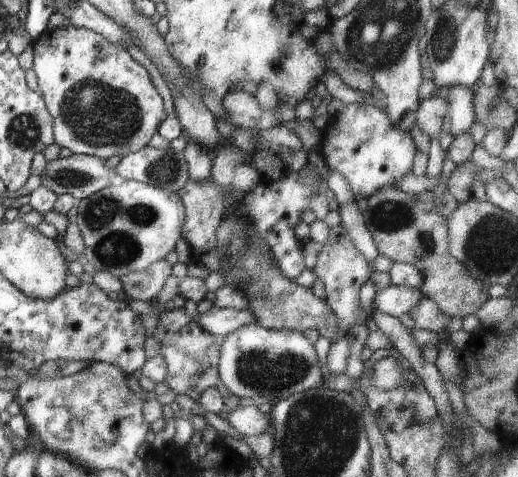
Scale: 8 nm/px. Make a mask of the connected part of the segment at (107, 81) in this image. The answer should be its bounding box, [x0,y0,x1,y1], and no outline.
[32,27,167,161]

